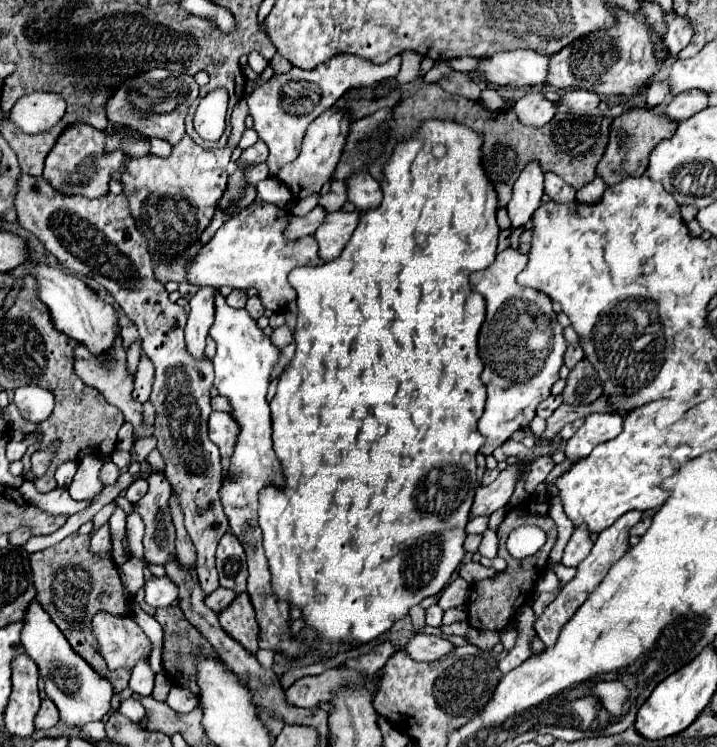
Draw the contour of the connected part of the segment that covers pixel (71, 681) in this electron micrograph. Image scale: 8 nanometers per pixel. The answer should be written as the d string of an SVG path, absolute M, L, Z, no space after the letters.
M32 604L28 608L28 616L24 618L22 628L22 644L26 648L26 654L38 664L40 676L46 678L46 694L54 700L56 708L60 710L60 720L72 728L80 730L90 720L102 720L104 714L110 712L110 702L114 698L114 686L100 676L94 668L88 666L88 662L72 652L72 646L60 632L60 628L52 622L52 618L40 608L40 604Z

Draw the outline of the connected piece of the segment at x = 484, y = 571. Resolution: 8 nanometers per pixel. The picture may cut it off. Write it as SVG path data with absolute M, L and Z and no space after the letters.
M466 562L459 570L460 577L464 578L469 584L474 584L484 578L494 578L498 572L494 568L486 568L480 562Z

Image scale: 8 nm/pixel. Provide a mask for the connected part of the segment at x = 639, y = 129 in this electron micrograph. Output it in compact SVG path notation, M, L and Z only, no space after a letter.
M630 108L614 118L610 126L610 142L606 146L606 152L596 168L596 174L604 178L604 182L616 184L624 176L642 176L648 170L648 158L652 148L662 140L670 138L678 128L678 122L664 116L656 108Z

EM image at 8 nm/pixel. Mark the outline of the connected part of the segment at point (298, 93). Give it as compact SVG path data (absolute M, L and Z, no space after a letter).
M340 54L316 66L314 70L302 70L294 66L290 72L274 74L268 82L256 86L252 94L246 98L246 102L254 118L254 130L258 132L260 140L264 140L270 148L270 156L266 160L270 176L276 176L284 164L296 160L308 124L316 120L326 108L330 108L346 90L368 86L376 80L396 76L398 72L400 72L400 56L394 56L384 64L374 64L354 54Z

